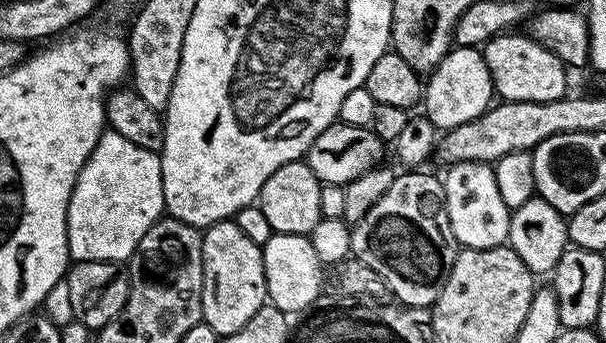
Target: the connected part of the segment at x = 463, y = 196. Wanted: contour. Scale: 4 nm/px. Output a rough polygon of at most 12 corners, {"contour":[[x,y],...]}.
{"contour":[[483,161],[443,174],[457,246],[505,244],[511,212]]}

